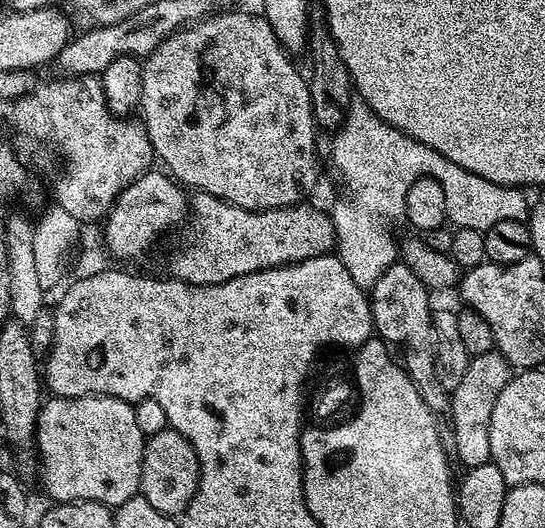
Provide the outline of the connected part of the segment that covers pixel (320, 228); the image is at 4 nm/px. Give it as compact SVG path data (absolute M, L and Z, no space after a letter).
M198 191L191 200L193 233L182 248L173 252L168 275L188 284L222 284L264 268L298 264L312 256L334 251L337 232L328 211L320 212L306 202L288 208L247 210L211 194Z

